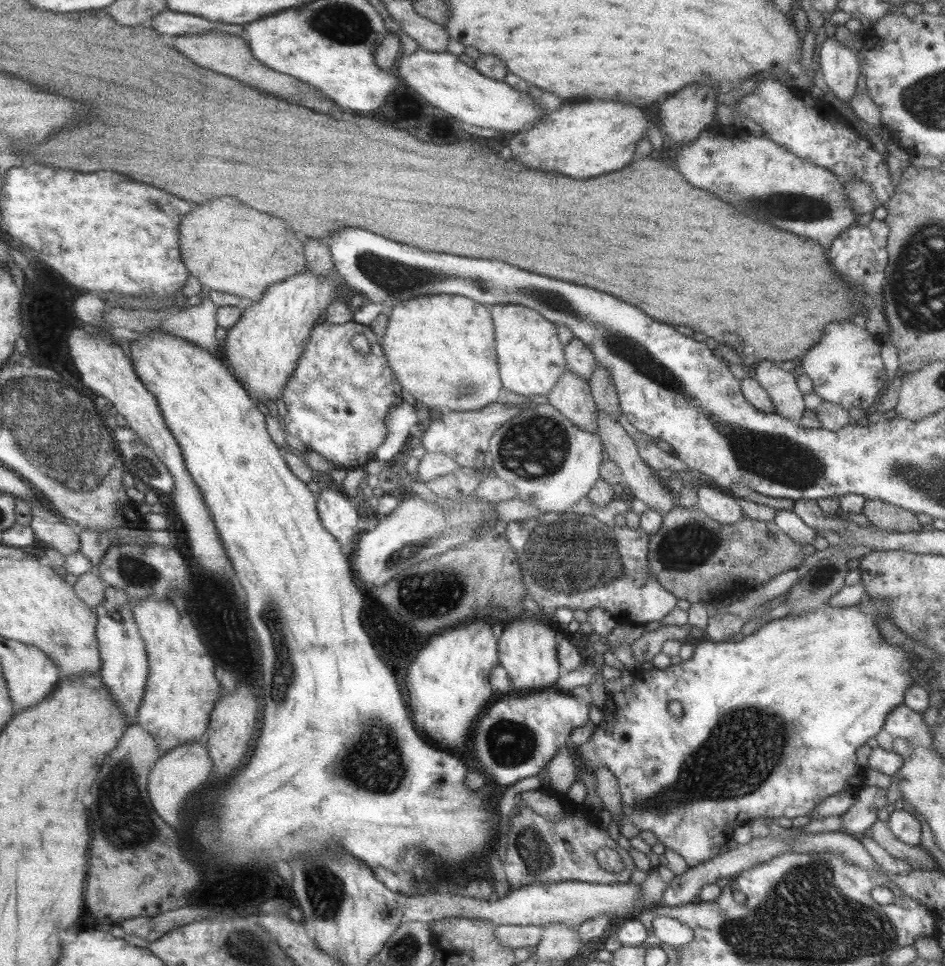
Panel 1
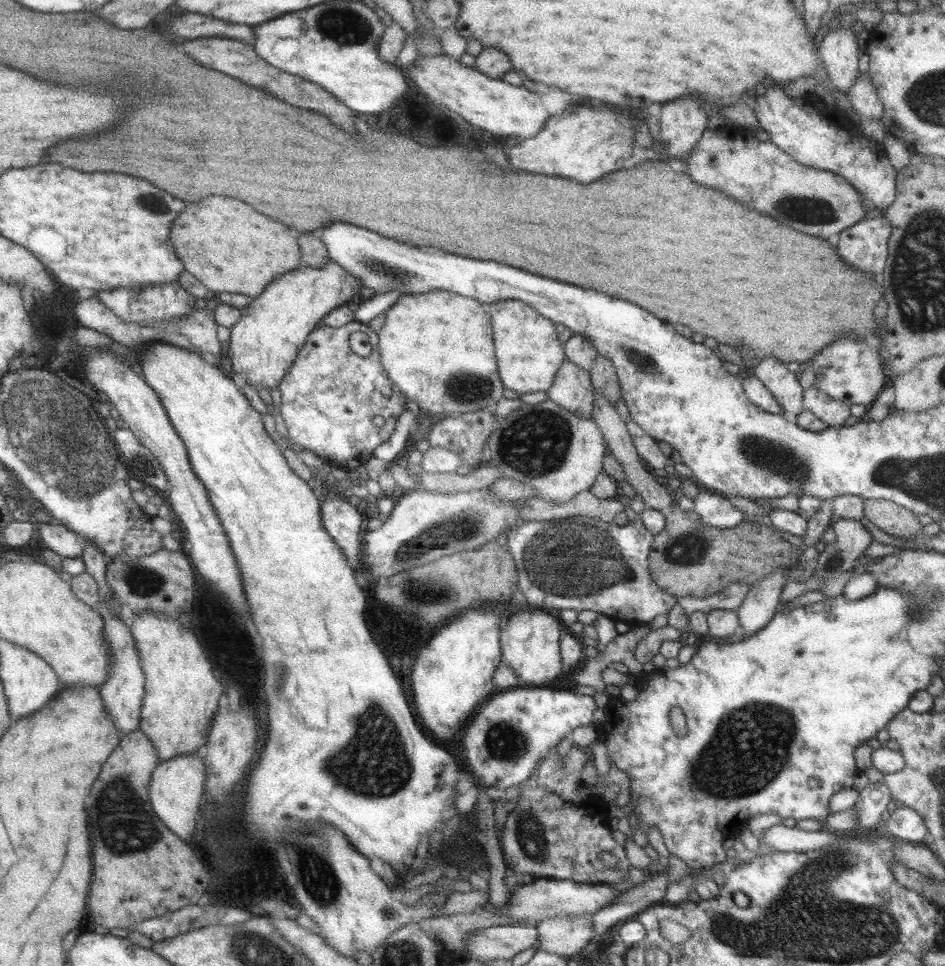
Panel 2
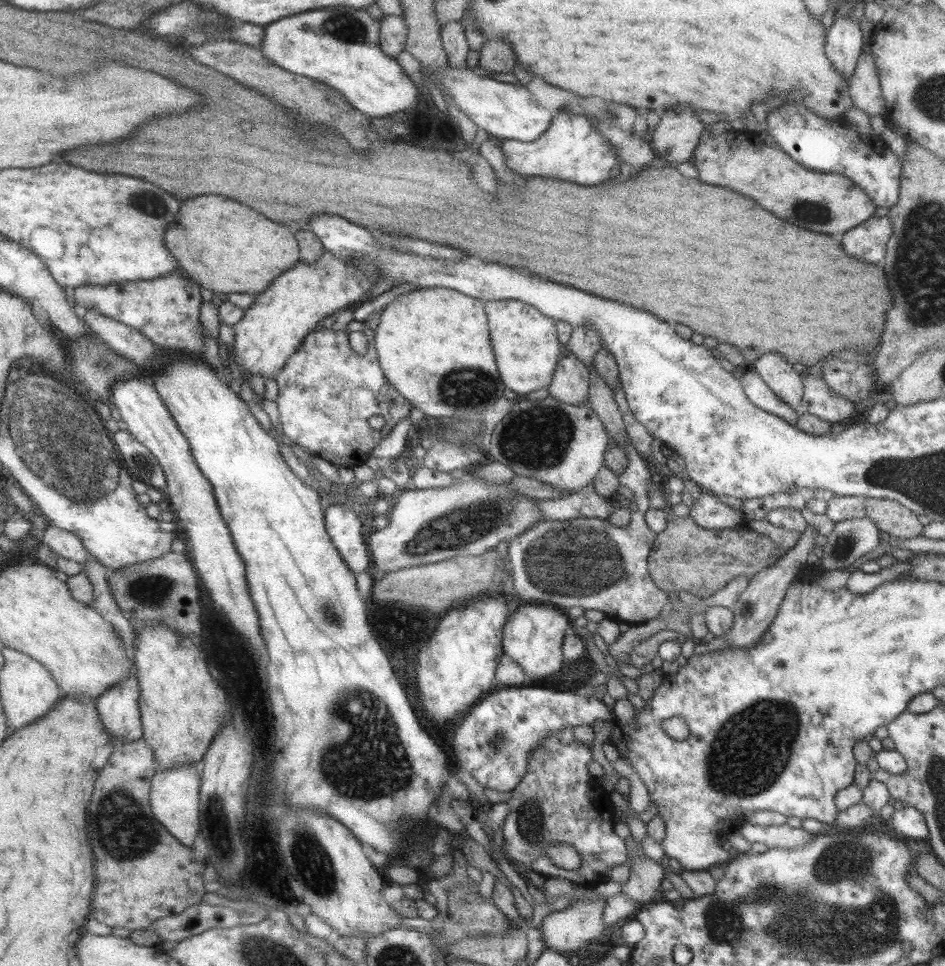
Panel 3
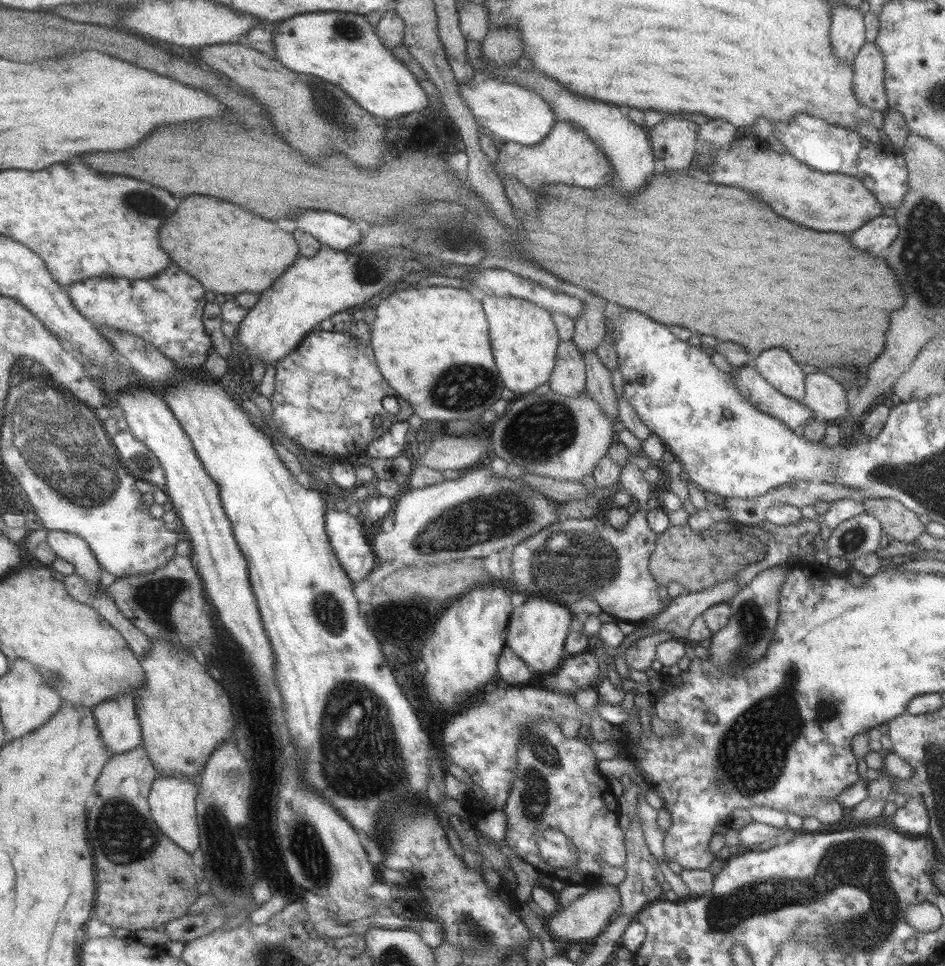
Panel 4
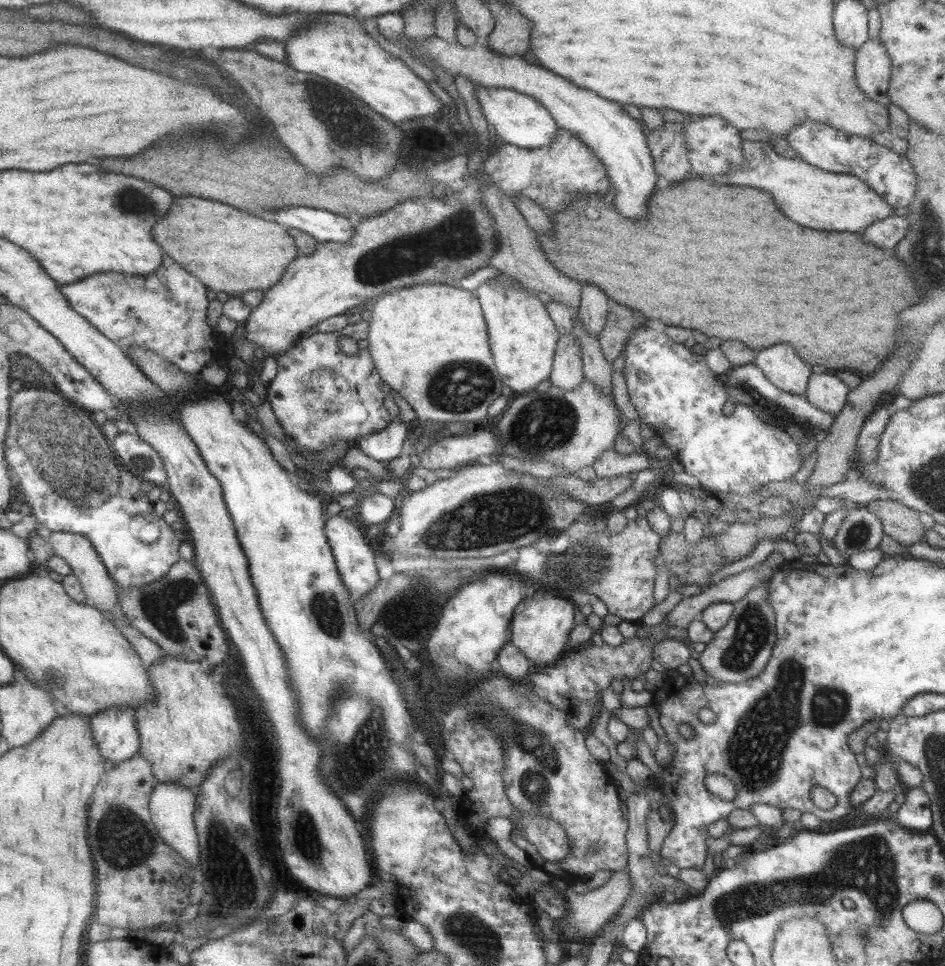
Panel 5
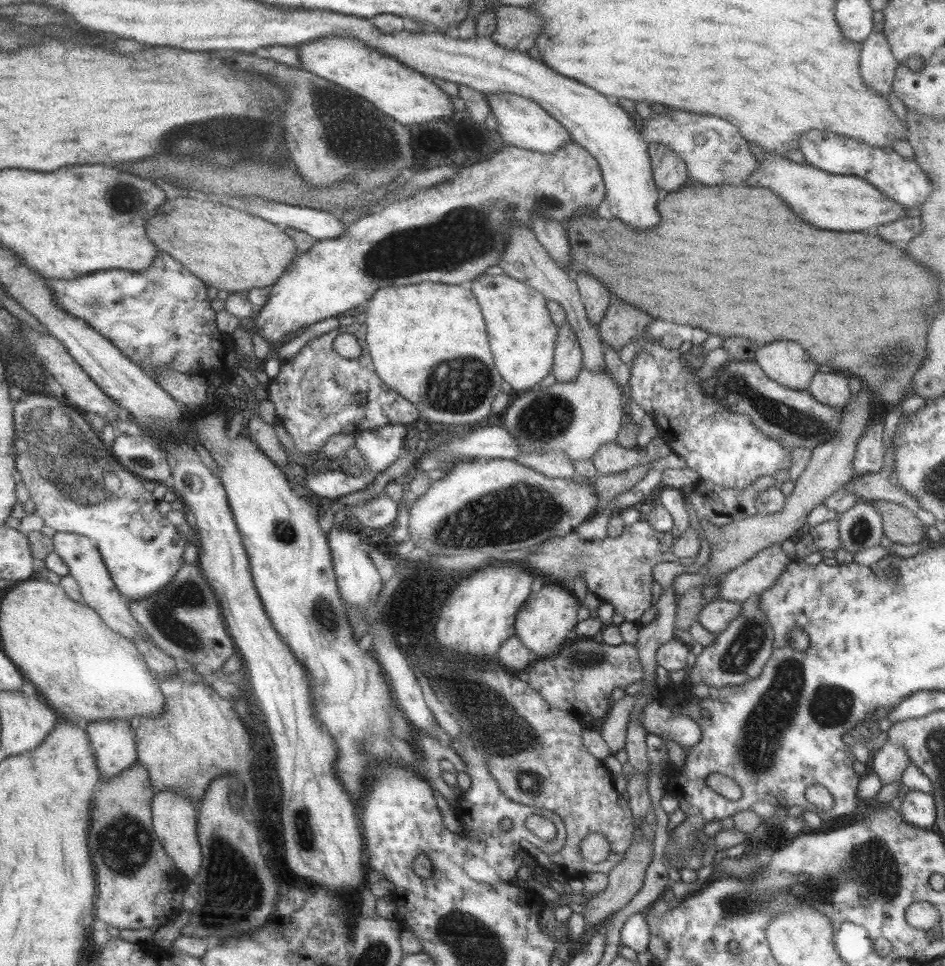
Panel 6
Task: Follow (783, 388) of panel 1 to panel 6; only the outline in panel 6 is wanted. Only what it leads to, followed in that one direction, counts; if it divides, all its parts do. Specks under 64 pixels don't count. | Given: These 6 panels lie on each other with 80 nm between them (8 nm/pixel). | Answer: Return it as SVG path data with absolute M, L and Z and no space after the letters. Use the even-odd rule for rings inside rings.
M771 342L755 352L755 362L771 380L791 390L806 390L817 372L813 360L795 342Z

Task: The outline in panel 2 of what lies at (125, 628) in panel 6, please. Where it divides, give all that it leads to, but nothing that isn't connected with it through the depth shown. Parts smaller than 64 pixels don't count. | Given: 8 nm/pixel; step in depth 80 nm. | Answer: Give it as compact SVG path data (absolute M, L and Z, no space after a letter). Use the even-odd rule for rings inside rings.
M33 520L45 546L57 551L61 556L75 558L84 555L85 541L78 532L60 524L49 524Z

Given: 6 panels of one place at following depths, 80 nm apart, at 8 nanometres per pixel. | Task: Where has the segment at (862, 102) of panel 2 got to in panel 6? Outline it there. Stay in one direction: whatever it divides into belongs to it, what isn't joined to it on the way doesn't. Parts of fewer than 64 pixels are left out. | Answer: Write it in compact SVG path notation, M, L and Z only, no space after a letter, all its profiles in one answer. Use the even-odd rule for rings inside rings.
M881 32L871 34L860 43L858 56L860 77L865 86L887 99L894 77L896 60Z

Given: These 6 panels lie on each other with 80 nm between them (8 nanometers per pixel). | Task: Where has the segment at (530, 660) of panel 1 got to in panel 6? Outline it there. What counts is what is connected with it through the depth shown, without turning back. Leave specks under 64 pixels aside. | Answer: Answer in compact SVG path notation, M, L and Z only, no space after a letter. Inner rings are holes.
M544 584L517 609L513 623L514 635L537 659L553 656L571 638L573 627L577 624L575 610L579 606L580 602L573 593L559 586Z

